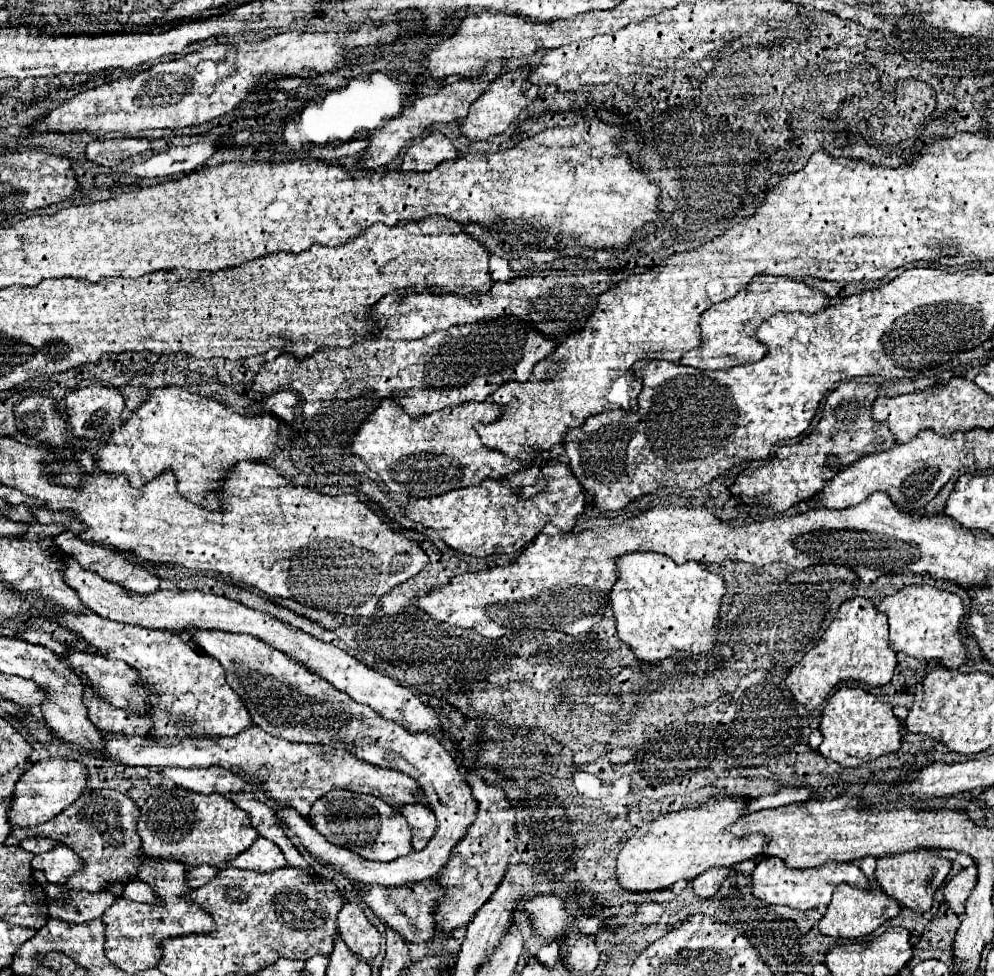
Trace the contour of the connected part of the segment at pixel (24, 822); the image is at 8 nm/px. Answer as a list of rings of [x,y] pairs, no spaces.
[[[49,757],[31,765],[15,785],[13,799],[9,805],[9,823],[17,827],[35,827],[43,821],[53,819],[65,807],[69,807],[87,785],[87,767],[75,759]]]

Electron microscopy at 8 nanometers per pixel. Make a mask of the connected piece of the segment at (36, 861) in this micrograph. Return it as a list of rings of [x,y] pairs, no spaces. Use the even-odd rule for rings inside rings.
[[[55,843],[55,847],[47,853],[35,855],[31,861],[33,869],[41,869],[49,883],[63,883],[75,871],[83,867],[81,857],[63,843]]]

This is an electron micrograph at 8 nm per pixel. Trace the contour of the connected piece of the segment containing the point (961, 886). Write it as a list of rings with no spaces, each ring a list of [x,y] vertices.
[[[969,865],[963,871],[959,871],[955,877],[951,877],[951,881],[943,887],[945,905],[955,915],[963,915],[965,901],[967,901],[971,889],[975,887],[975,879],[977,879],[977,867],[975,865]]]

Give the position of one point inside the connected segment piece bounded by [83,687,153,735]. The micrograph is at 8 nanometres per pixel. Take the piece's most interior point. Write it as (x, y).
(106, 718)

